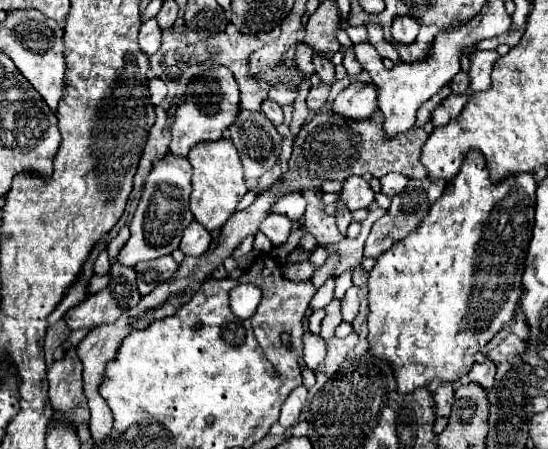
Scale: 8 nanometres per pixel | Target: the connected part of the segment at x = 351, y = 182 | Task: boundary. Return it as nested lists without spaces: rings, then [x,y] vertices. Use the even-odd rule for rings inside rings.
[[[350,176],[342,186],[340,200],[346,202],[350,212],[354,212],[354,210],[360,210],[360,208],[368,208],[374,200],[374,192],[362,176]]]

